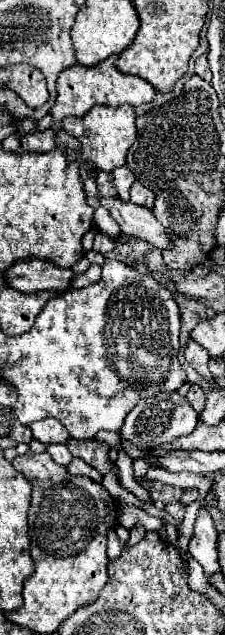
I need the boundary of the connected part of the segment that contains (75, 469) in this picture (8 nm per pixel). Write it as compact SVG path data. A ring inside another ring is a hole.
M73 459L67 465L67 471L71 475L91 475L91 479L95 479L95 481L101 481L103 479L103 475L99 475L99 471L95 471L89 463L83 463L83 459Z

